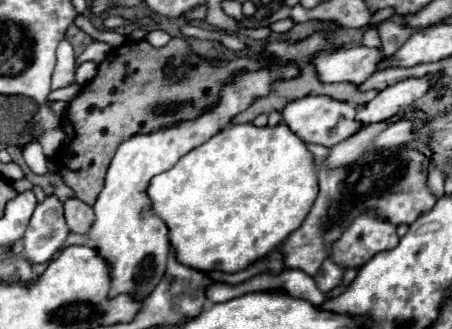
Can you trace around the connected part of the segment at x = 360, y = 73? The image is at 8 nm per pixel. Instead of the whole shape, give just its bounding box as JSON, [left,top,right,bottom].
[310,47,382,83]

